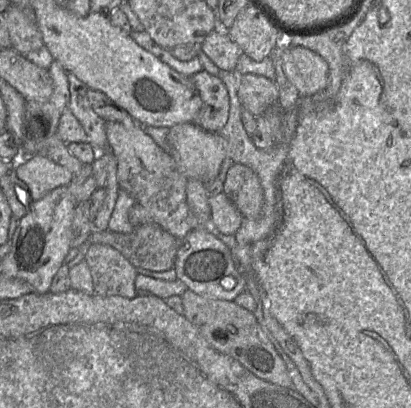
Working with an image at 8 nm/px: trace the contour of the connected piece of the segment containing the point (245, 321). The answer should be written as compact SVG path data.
M189 289L182 295L182 302L185 318L198 328L213 349L239 362L253 376L293 389L286 363L271 343L272 335L258 323L252 312L234 301L204 298Z

